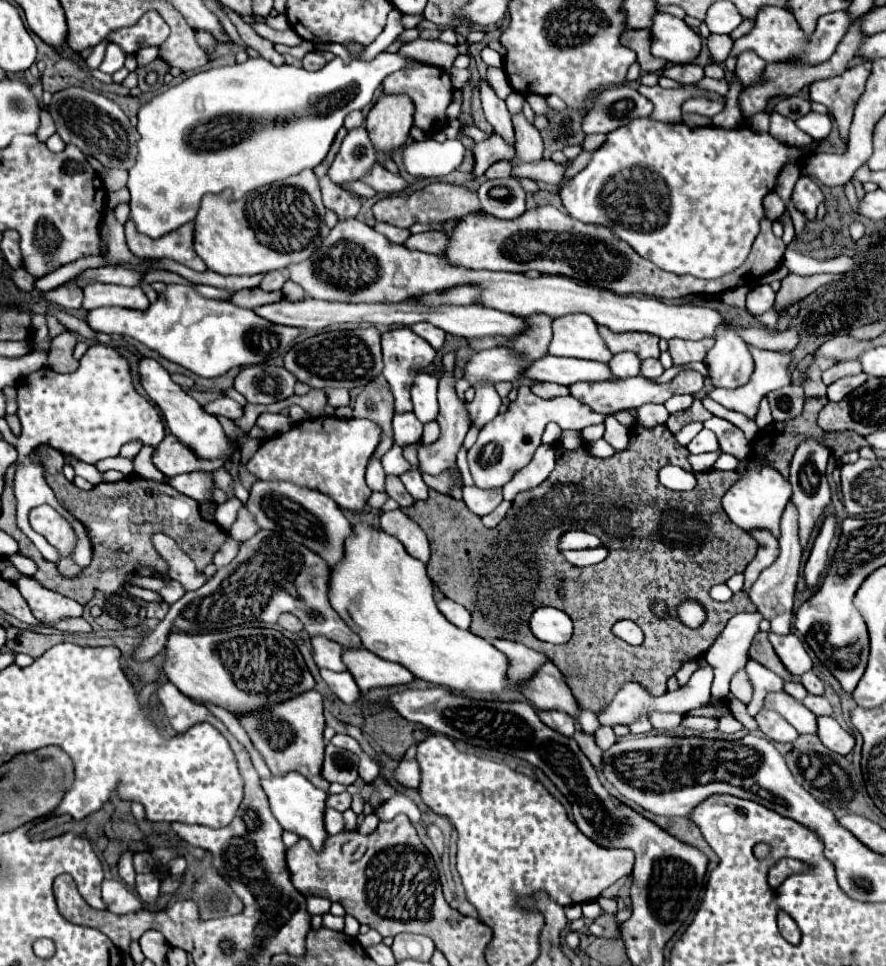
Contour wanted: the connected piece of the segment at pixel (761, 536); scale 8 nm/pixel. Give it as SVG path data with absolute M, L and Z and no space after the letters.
M752 529L752 531L748 531L756 541L758 541L758 553L756 553L756 557L748 563L748 567L744 569L744 577L746 577L746 581L744 581L744 593L748 595L750 593L750 589L752 589L752 585L754 585L754 581L758 579L758 575L760 575L760 571L762 569L766 569L766 567L770 567L770 563L774 563L776 561L776 557L778 557L778 539L770 533L770 531L758 531L758 529Z

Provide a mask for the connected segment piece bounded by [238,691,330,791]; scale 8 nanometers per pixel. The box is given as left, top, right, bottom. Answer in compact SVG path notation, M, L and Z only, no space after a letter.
M306 691L306 695L298 695L288 703L280 703L262 713L254 713L238 719L242 727L248 731L254 747L262 753L268 763L272 775L282 777L292 771L304 775L318 789L328 791L330 783L322 777L324 763L324 715L322 715L322 695L318 691Z

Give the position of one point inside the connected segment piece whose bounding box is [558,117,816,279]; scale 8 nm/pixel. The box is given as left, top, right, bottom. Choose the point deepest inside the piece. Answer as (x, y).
(690, 200)

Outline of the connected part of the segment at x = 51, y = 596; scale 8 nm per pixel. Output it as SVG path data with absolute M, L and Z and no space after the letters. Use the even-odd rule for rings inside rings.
M20 577L20 581L16 581L16 587L40 621L52 623L62 617L82 617L84 607L80 603L44 589L32 577Z

